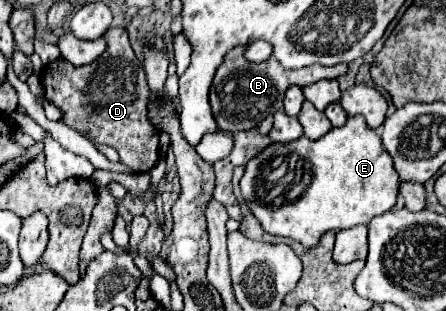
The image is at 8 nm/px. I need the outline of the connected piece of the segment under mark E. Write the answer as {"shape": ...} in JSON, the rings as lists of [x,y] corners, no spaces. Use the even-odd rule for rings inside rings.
{"shape":[[[350,116],[342,128],[332,128],[318,140],[308,140],[302,136],[288,144],[268,146],[260,156],[248,162],[240,188],[252,214],[260,220],[268,234],[286,236],[298,240],[306,248],[312,248],[328,230],[338,232],[358,224],[368,224],[374,216],[392,210],[396,206],[400,178],[394,170],[392,158],[380,144],[376,130],[368,128],[362,116]],[[290,152],[298,152],[300,160],[308,160],[312,164],[312,182],[294,202],[282,206],[264,206],[256,196],[256,183],[264,172],[264,166],[276,156],[288,156]]]}

